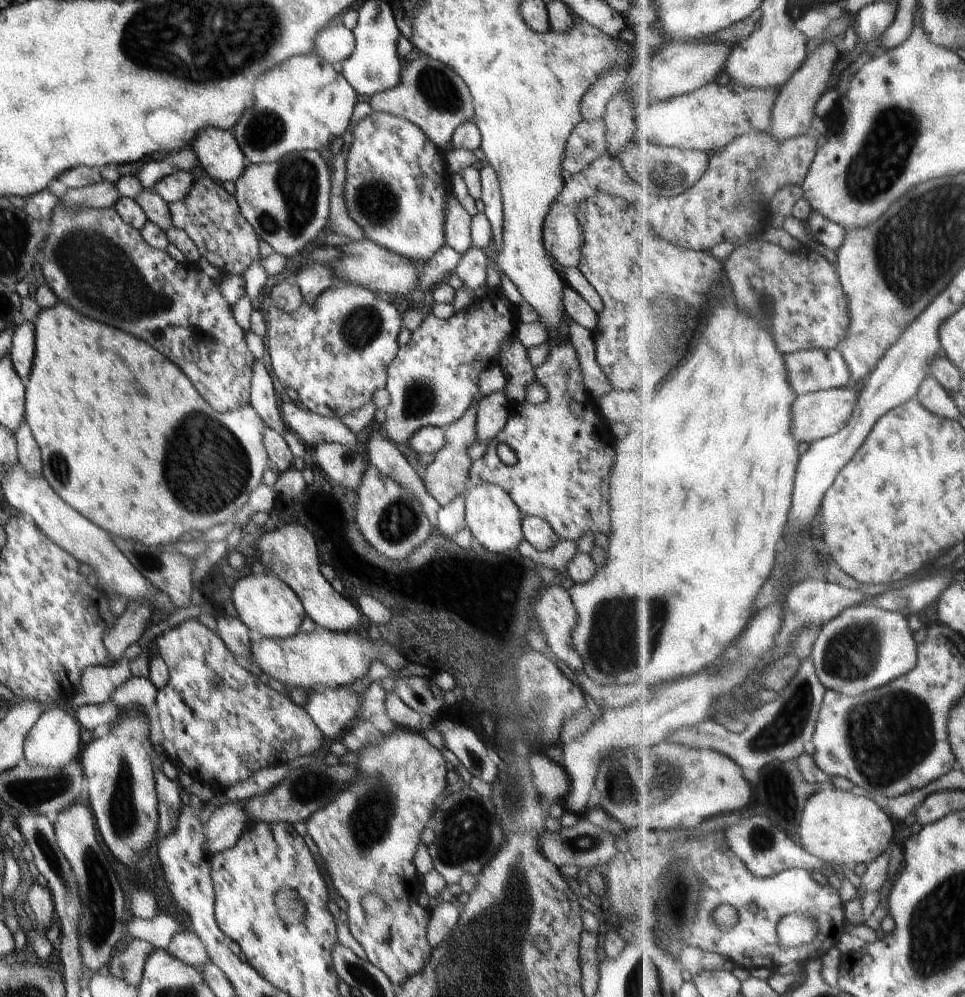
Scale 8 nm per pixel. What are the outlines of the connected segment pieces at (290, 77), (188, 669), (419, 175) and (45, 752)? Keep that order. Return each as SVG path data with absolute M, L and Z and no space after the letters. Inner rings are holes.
M314 54L281 61L276 68L270 68L268 72L264 72L264 76L260 76L260 84L264 87L259 90L254 104L240 115L232 128L246 162L252 165L272 163L285 154L306 149L320 153L331 144L332 139L342 138L358 102L357 92L348 84L342 73L336 72L329 62Z
M189 619L180 623L172 630L164 631L159 637L154 638L154 646L157 648L157 656L160 657L167 666L169 672L169 682L166 683L158 692L156 697L156 704L158 706L158 718L160 721L160 728L162 729L162 744L160 751L167 756L176 767L186 766L190 770L191 777L194 781L198 781L209 786L215 793L224 793L227 788L235 784L248 780L254 773L260 769L285 765L292 762L295 758L312 755L315 750L318 750L324 742L325 736L321 730L313 723L308 711L286 696L286 694L274 684L267 686L259 676L251 674L250 671L245 670L238 662L235 661L234 655L228 650L228 647L222 642L222 639L216 632L212 632L206 628L200 621L196 619Z
M372 111L354 128L354 139L348 150L344 200L349 217L366 233L366 237L381 247L415 263L426 262L443 246L445 196L452 178L447 176L440 152L430 139L409 120Z
M61 705L54 706L52 709L46 708L34 723L34 726L27 730L23 740L23 756L27 761L35 765L59 769L72 761L79 760L85 743L80 733L81 726L72 716L74 710L64 709Z

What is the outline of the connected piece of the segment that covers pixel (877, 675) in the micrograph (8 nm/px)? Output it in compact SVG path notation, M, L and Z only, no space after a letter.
M865 603L846 609L819 632L811 660L828 689L864 695L888 686L919 666L919 641L905 614Z

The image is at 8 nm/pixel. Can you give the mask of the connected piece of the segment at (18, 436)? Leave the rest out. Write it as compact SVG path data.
M26 419L21 420L19 427L15 430L15 441L17 442L18 463L24 467L24 470L29 475L41 476L41 450L31 433Z

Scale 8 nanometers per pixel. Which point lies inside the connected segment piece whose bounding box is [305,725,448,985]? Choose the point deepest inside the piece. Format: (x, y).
(367, 836)

